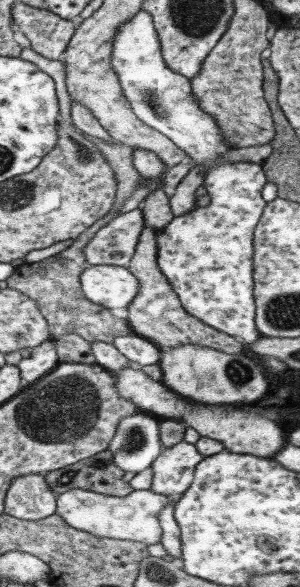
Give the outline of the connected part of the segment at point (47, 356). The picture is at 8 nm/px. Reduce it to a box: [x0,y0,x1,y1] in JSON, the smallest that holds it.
[17,338,59,389]

